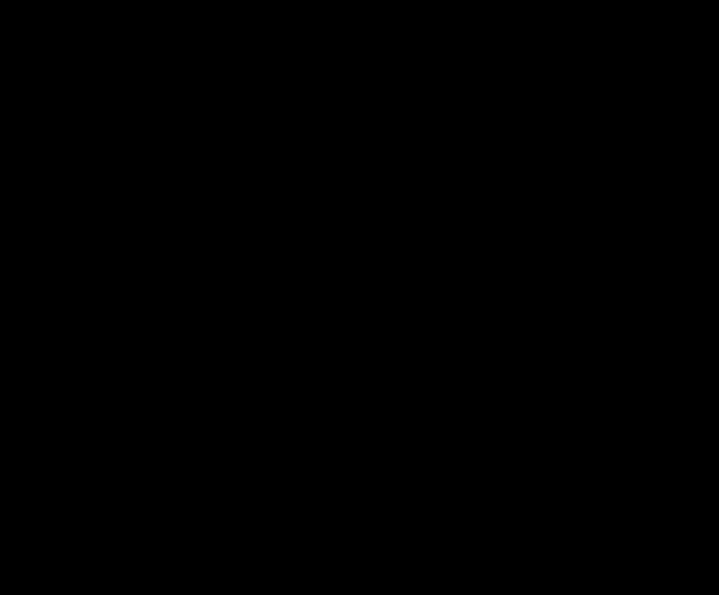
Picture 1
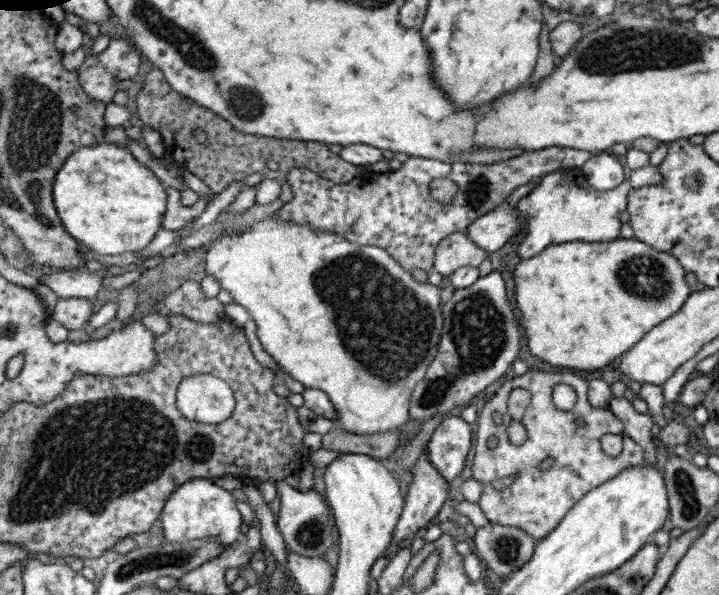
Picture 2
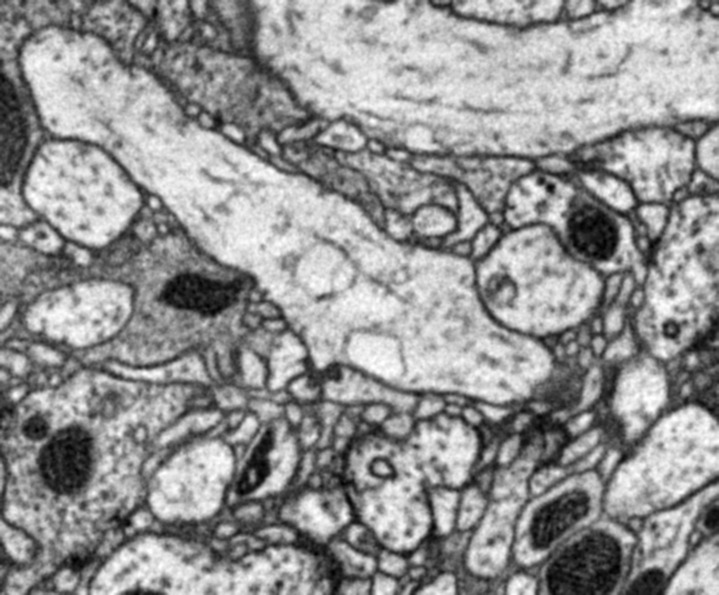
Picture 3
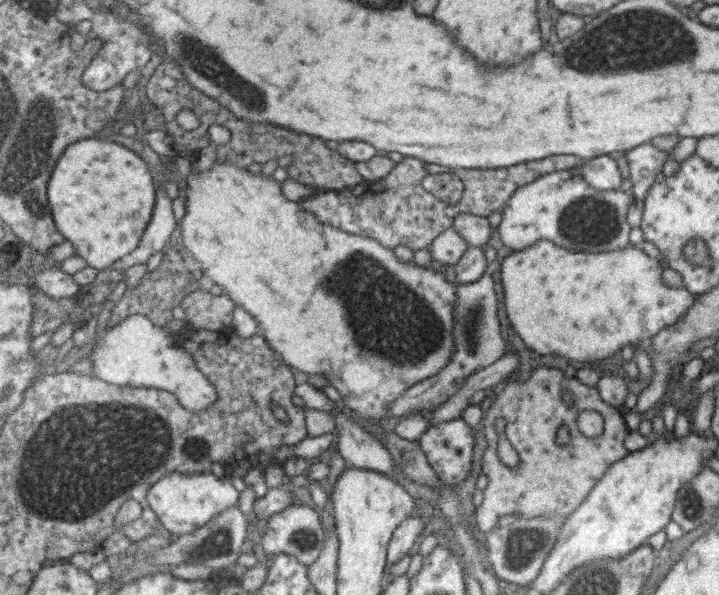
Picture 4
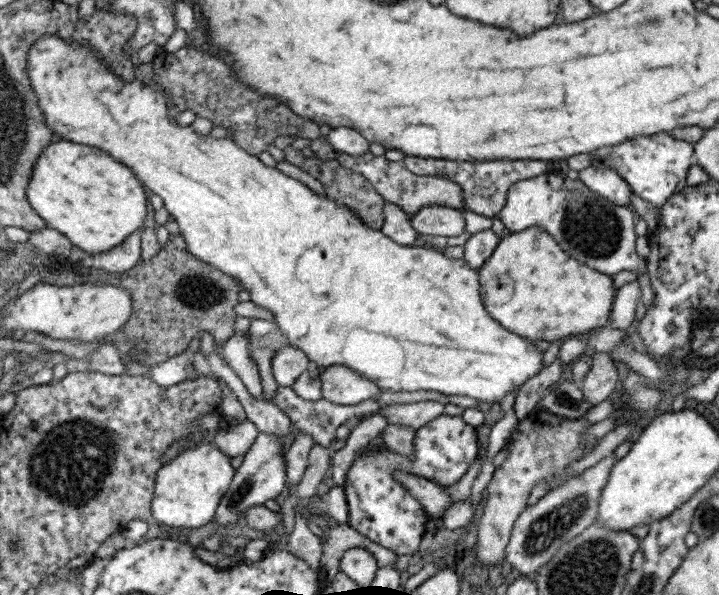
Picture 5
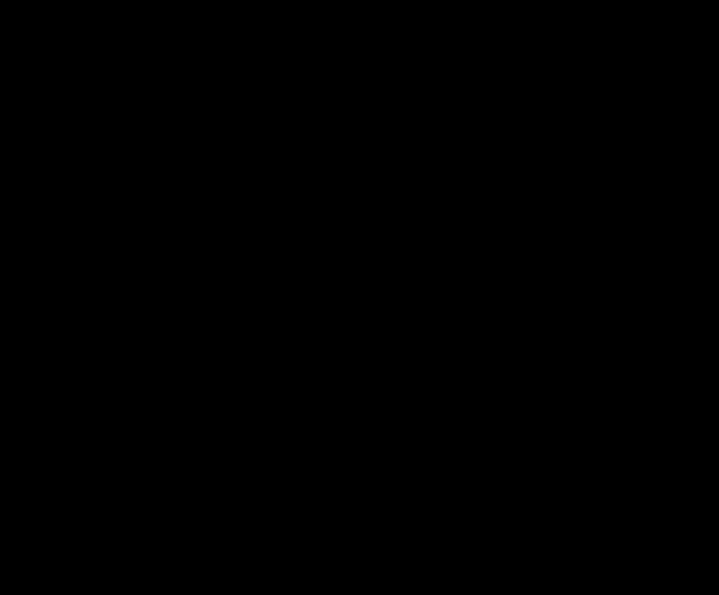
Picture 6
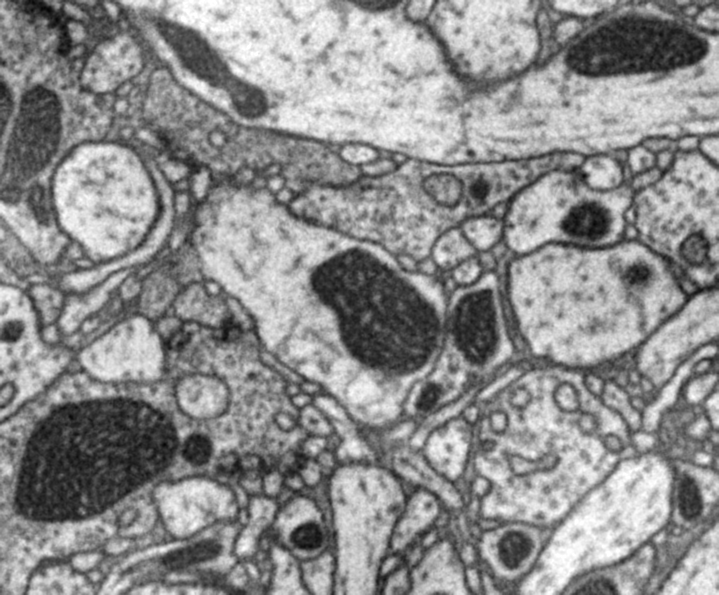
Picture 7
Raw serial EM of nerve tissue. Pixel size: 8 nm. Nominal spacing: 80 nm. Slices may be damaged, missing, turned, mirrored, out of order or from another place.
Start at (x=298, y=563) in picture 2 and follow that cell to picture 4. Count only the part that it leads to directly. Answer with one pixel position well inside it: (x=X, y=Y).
(x=324, y=572)

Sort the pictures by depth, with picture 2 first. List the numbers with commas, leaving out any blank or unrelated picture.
2, 7, 4, 5, 3

